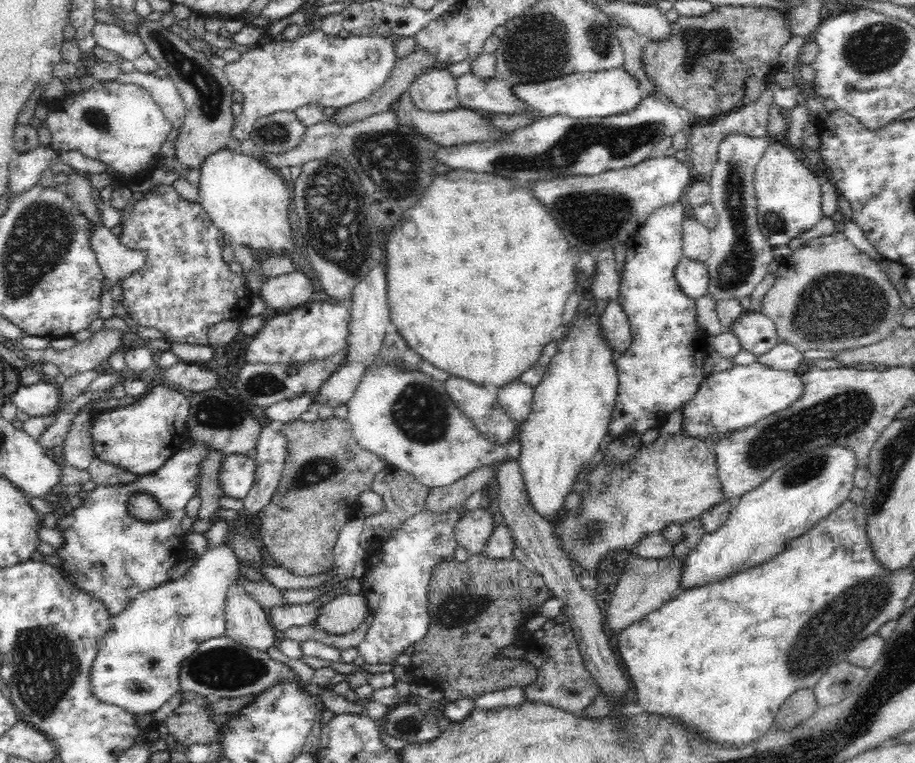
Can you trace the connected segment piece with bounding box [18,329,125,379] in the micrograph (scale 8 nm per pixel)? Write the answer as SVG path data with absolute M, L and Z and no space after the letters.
M102 329L82 342L77 342L68 350L54 350L46 348L32 350L22 346L18 353L30 360L47 363L52 362L58 366L65 378L72 378L76 374L95 370L103 360L107 360L112 352L120 346L122 335L125 332Z

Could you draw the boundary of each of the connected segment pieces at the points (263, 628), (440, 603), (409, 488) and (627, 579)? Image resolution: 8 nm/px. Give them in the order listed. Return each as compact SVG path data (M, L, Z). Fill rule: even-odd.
M238 584L228 588L225 605L226 634L239 646L267 651L276 642L276 630L269 622L268 612Z
M469 555L464 562L452 559L440 563L433 570L429 582L430 630L414 644L409 670L417 686L427 685L440 689L443 702L458 698L470 698L506 688L532 685L538 676L534 664L523 658L494 658L494 654L510 644L514 644L516 626L528 618L546 600L554 597L550 588L544 584L542 576L530 571L523 564L523 556L496 560L490 556Z
M387 466L376 474L372 480L371 490L382 496L384 510L364 519L363 531L359 538L361 549L370 546L375 541L383 541L384 531L393 533L404 520L408 520L408 517L422 512L425 509L425 500L430 492L430 489L420 484L414 475L392 466Z
M632 551L632 556L625 564L625 572L619 578L617 587L610 598L610 604L606 608L606 626L613 637L628 626L643 620L644 617L650 615L650 612L660 609L672 599L673 591L680 586L684 563L685 556L680 559L671 554L662 559L644 559Z

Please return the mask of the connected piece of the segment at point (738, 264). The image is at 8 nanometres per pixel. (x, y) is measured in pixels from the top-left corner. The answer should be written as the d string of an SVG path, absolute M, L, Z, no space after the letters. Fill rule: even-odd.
M730 134L718 146L718 162L708 181L711 191L709 203L717 212L717 223L711 230L711 252L705 261L710 276L710 288L707 288L706 294L711 295L714 302L750 296L758 283L769 274L770 264L777 259L773 246L759 229L753 179L756 166L772 142L769 136L751 138Z

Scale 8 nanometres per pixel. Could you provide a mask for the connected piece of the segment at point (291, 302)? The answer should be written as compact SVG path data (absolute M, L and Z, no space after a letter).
M292 272L266 279L259 296L270 310L296 308L312 300L316 293L310 278L304 272Z

